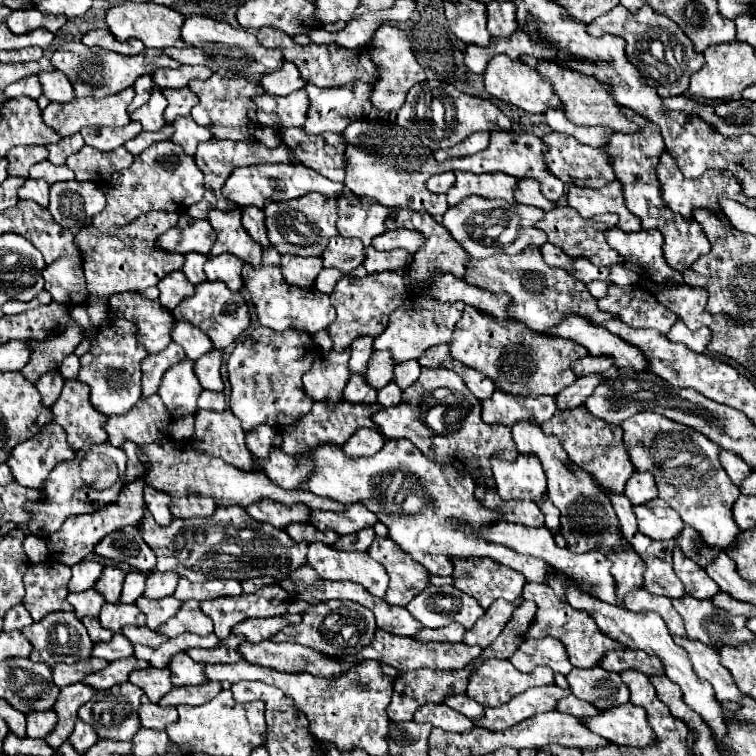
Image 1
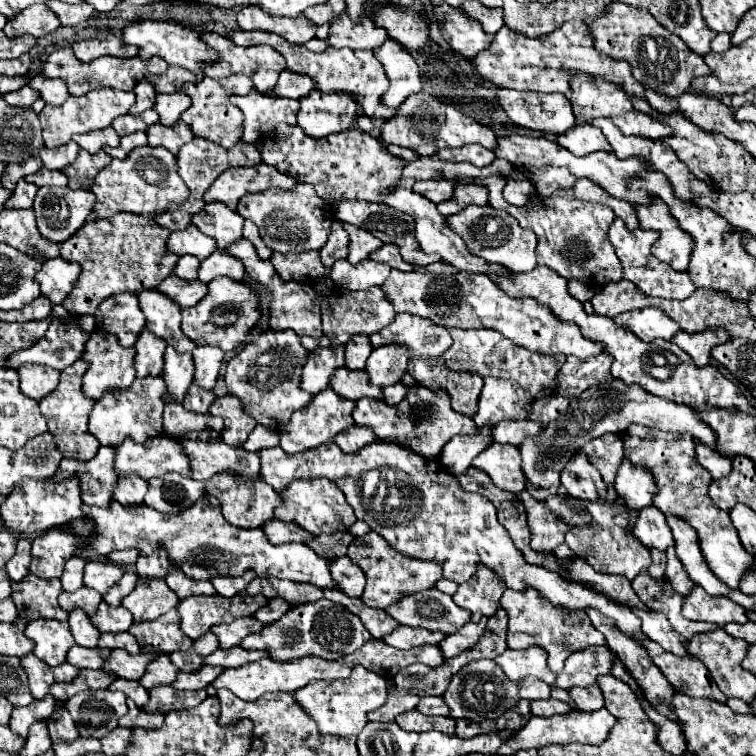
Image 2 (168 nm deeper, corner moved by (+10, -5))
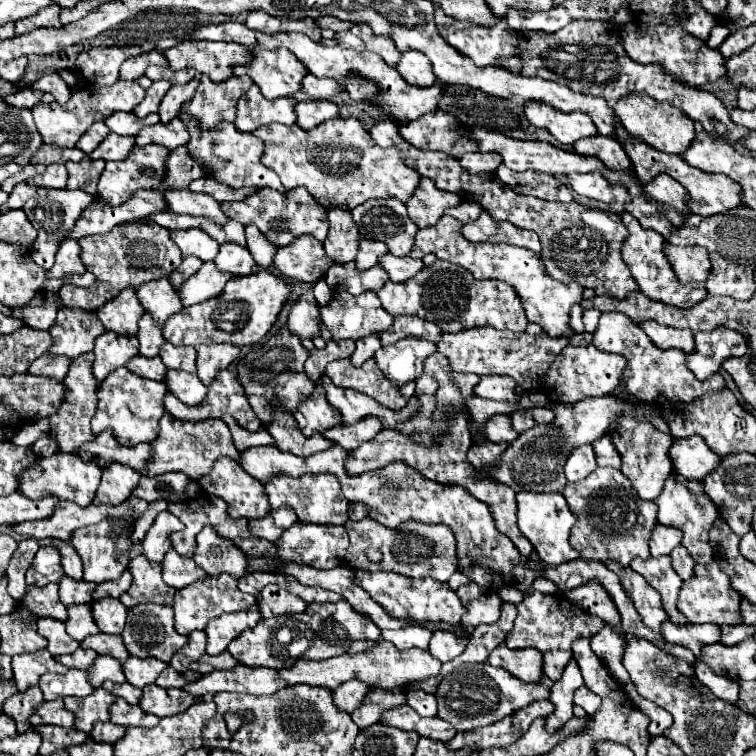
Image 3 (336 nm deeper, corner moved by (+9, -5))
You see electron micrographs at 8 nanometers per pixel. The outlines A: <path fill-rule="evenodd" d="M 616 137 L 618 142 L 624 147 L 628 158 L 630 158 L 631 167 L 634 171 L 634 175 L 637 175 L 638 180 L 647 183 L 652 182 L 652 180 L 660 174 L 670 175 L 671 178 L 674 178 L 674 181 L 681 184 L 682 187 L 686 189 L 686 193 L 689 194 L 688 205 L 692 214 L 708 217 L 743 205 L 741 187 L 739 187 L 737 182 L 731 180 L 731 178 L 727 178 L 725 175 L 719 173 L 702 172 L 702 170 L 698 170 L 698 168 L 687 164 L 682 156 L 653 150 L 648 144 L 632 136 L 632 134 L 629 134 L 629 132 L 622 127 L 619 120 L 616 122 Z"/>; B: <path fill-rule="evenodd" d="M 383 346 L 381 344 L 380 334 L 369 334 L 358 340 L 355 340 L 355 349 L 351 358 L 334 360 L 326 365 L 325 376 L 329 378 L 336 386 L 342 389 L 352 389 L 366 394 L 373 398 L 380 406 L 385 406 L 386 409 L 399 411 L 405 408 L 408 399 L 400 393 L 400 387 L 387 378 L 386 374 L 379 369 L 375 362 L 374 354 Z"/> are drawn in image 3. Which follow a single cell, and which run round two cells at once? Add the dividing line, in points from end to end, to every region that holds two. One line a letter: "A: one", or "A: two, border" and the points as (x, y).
A: one
B: two, border (373, 357), (370, 357), (359, 366), (355, 366), (349, 359)

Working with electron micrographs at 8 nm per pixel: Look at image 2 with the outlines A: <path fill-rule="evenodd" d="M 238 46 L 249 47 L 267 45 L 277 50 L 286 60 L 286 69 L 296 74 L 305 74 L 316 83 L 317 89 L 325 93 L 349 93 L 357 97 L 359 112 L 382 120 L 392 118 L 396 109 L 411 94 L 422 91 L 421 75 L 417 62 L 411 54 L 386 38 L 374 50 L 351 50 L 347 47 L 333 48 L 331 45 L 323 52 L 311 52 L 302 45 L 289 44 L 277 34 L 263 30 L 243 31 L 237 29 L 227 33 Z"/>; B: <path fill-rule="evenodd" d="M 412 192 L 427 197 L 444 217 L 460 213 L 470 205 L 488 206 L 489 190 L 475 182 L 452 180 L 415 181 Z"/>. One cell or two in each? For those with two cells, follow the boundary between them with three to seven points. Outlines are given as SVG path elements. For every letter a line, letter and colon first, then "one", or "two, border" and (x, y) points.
A: two, border (372, 51), (388, 79), (388, 87), (380, 96), (380, 102), (383, 105), (396, 108)
B: two, border (456, 182), (450, 198), (435, 204)

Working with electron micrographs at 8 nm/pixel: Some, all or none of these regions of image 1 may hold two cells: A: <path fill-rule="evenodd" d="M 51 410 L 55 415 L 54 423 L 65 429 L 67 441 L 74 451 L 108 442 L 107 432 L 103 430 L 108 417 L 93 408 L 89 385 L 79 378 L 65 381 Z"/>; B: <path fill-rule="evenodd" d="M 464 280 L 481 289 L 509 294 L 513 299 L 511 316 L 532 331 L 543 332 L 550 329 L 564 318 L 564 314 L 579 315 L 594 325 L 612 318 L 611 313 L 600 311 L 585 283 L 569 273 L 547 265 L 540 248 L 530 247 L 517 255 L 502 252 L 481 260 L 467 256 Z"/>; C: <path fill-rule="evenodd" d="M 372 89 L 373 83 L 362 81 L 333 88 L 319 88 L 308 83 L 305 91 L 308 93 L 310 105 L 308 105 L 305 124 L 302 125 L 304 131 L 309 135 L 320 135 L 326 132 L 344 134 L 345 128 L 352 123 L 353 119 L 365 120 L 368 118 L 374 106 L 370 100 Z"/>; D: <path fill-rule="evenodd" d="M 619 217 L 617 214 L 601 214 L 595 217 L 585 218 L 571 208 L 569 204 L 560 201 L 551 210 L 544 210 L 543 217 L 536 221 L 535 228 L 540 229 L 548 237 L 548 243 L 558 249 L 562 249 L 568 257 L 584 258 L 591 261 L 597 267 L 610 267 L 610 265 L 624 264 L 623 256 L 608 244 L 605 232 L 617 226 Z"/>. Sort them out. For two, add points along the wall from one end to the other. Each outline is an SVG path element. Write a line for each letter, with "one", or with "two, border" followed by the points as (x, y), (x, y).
A: one
B: one
C: one
D: one

